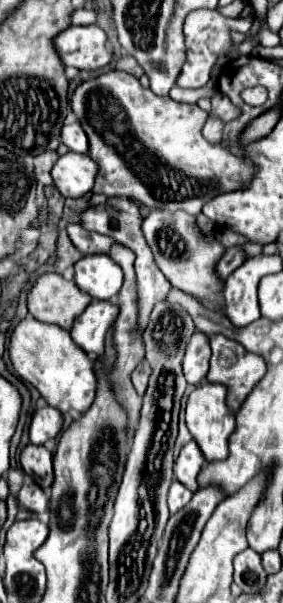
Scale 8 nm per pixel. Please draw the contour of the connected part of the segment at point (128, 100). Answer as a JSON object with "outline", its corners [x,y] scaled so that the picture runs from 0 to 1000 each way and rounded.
{"outline":[[[389,116],[346,129],[290,136],[261,149],[247,176],[311,226],[311,259],[346,272],[346,292],[325,312],[332,322],[452,325],[530,345],[601,352],[650,348],[678,358],[700,358],[735,328],[862,312],[890,292],[890,275],[869,265],[834,262],[777,239],[756,242],[714,229],[714,209],[735,196],[735,186],[707,182],[693,172],[615,169],[601,159],[565,163],[530,146],[502,146],[488,129],[466,123]]]}

